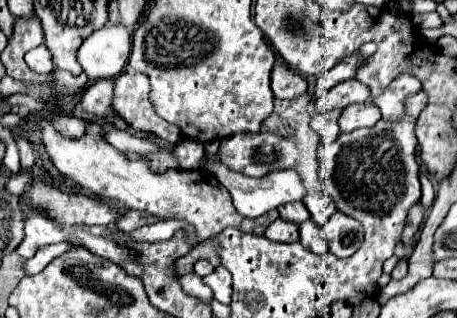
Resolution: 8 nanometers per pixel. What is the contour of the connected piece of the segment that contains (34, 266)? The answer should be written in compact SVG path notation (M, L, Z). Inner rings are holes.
M65 242L41 246L41 248L35 252L35 256L33 256L31 260L25 260L25 262L23 262L25 276L31 276L31 274L41 272L53 258L57 258L59 254L63 254L63 252L67 252L67 250L69 250L69 244L65 244Z

